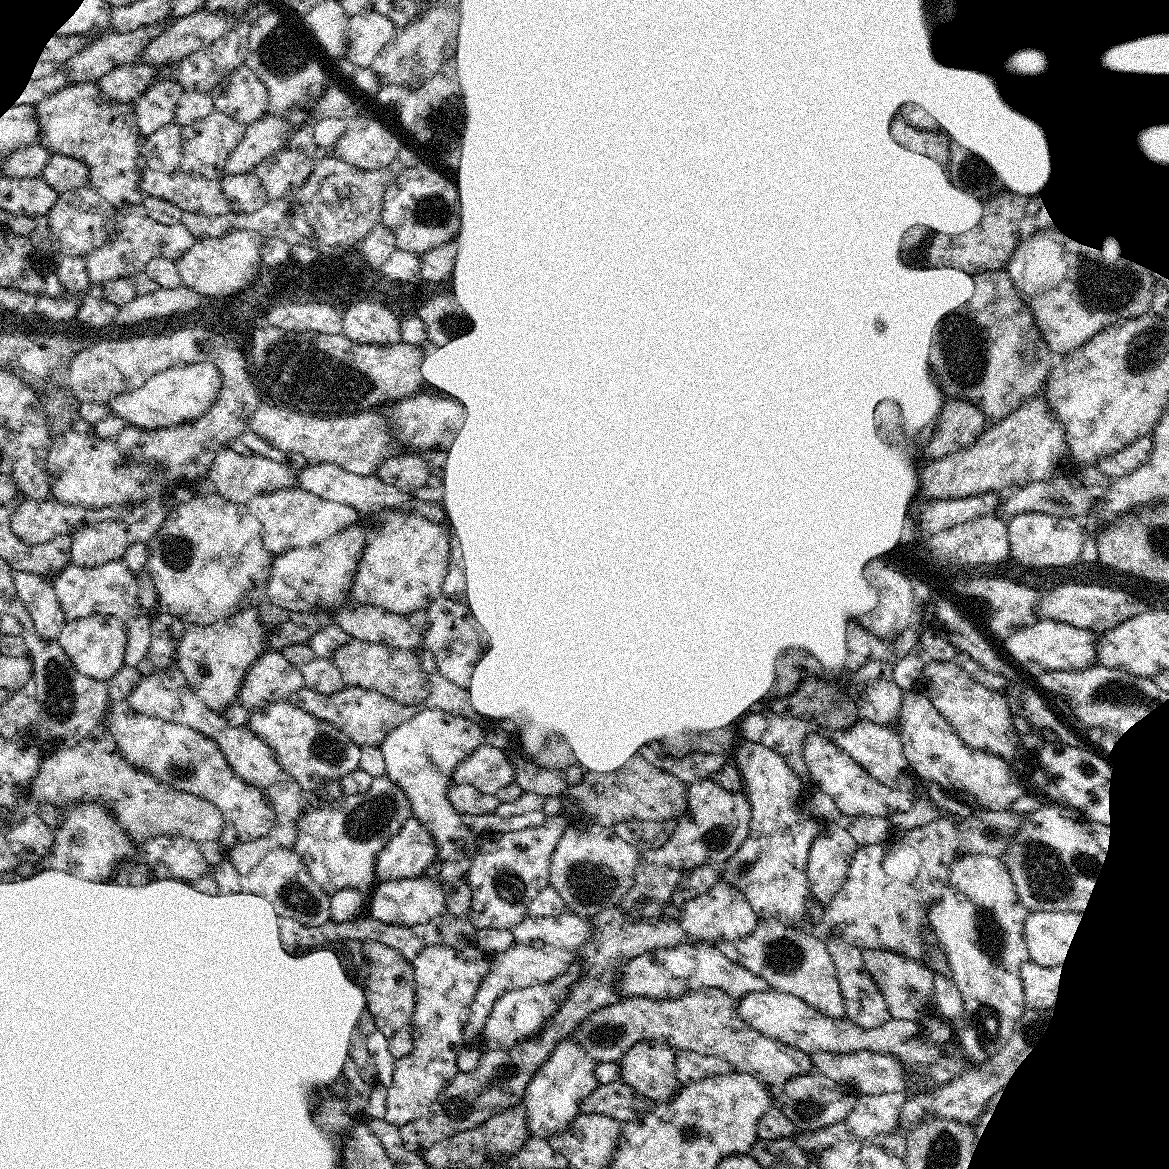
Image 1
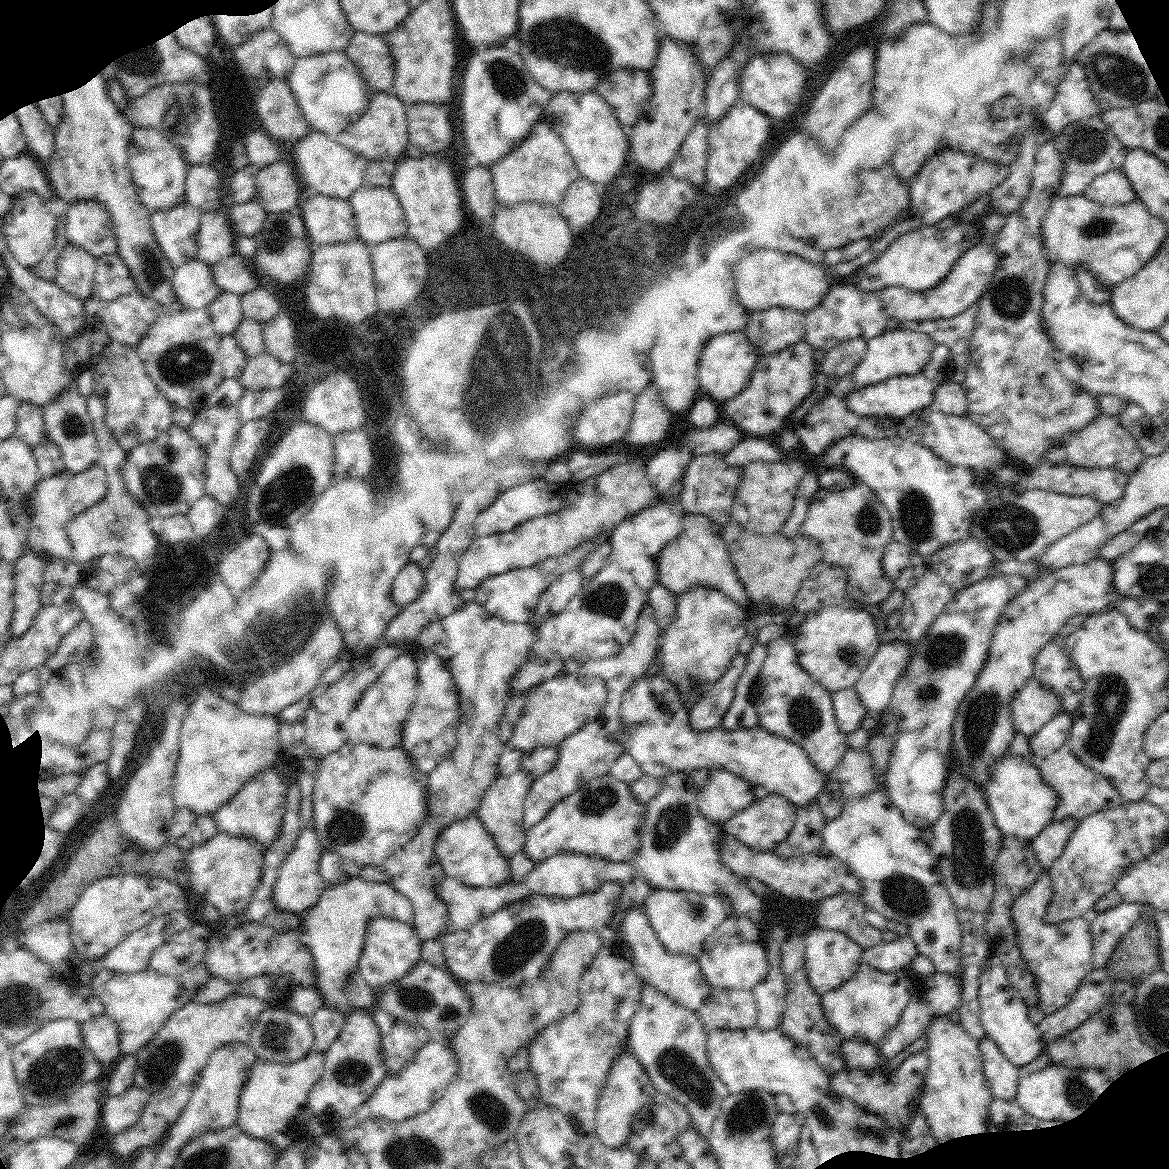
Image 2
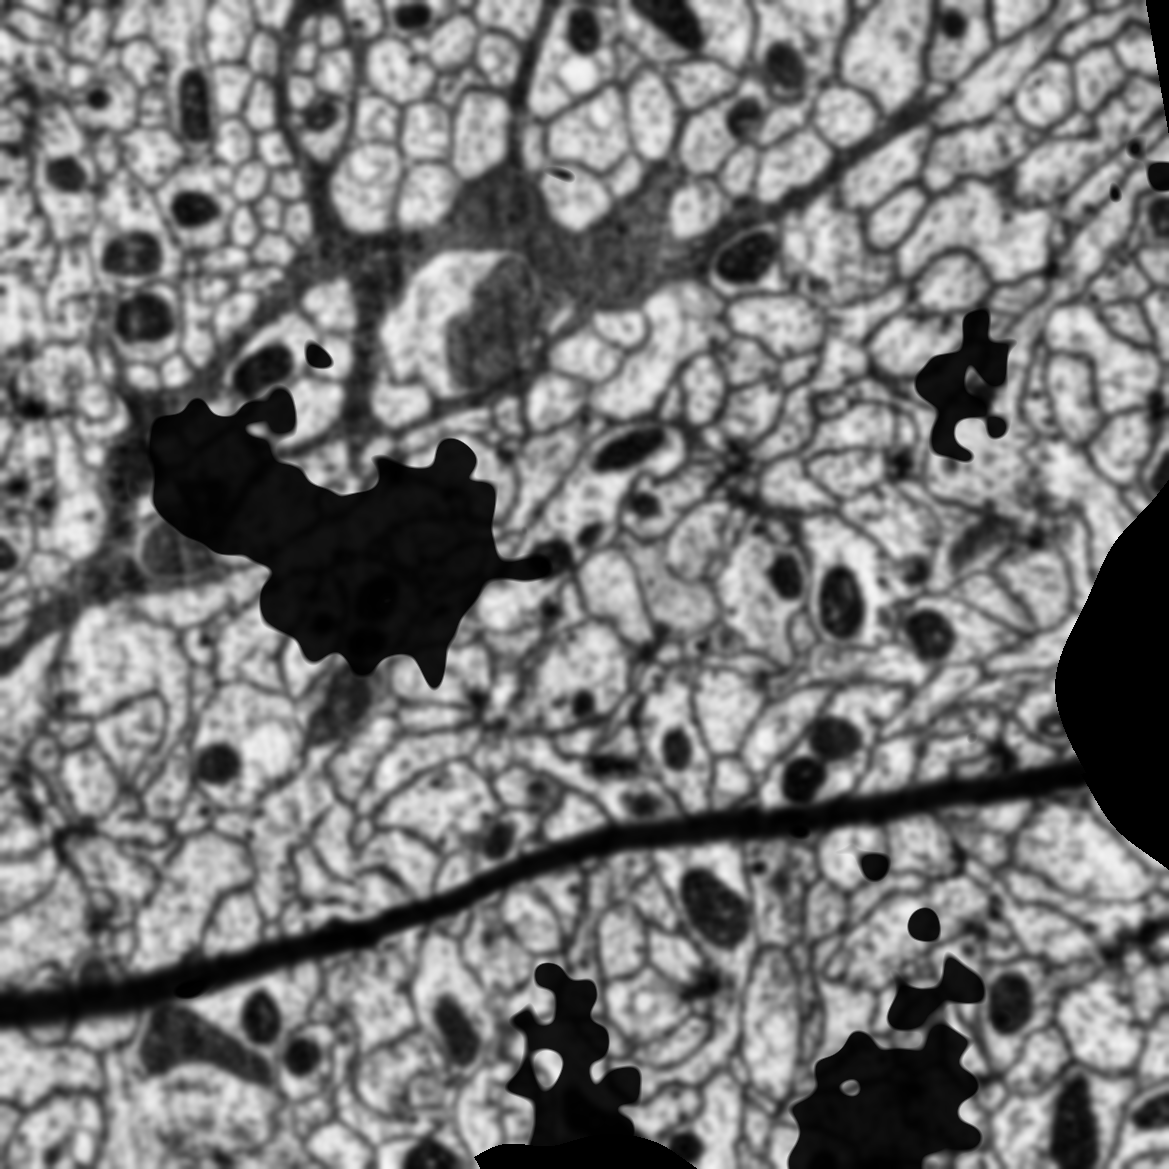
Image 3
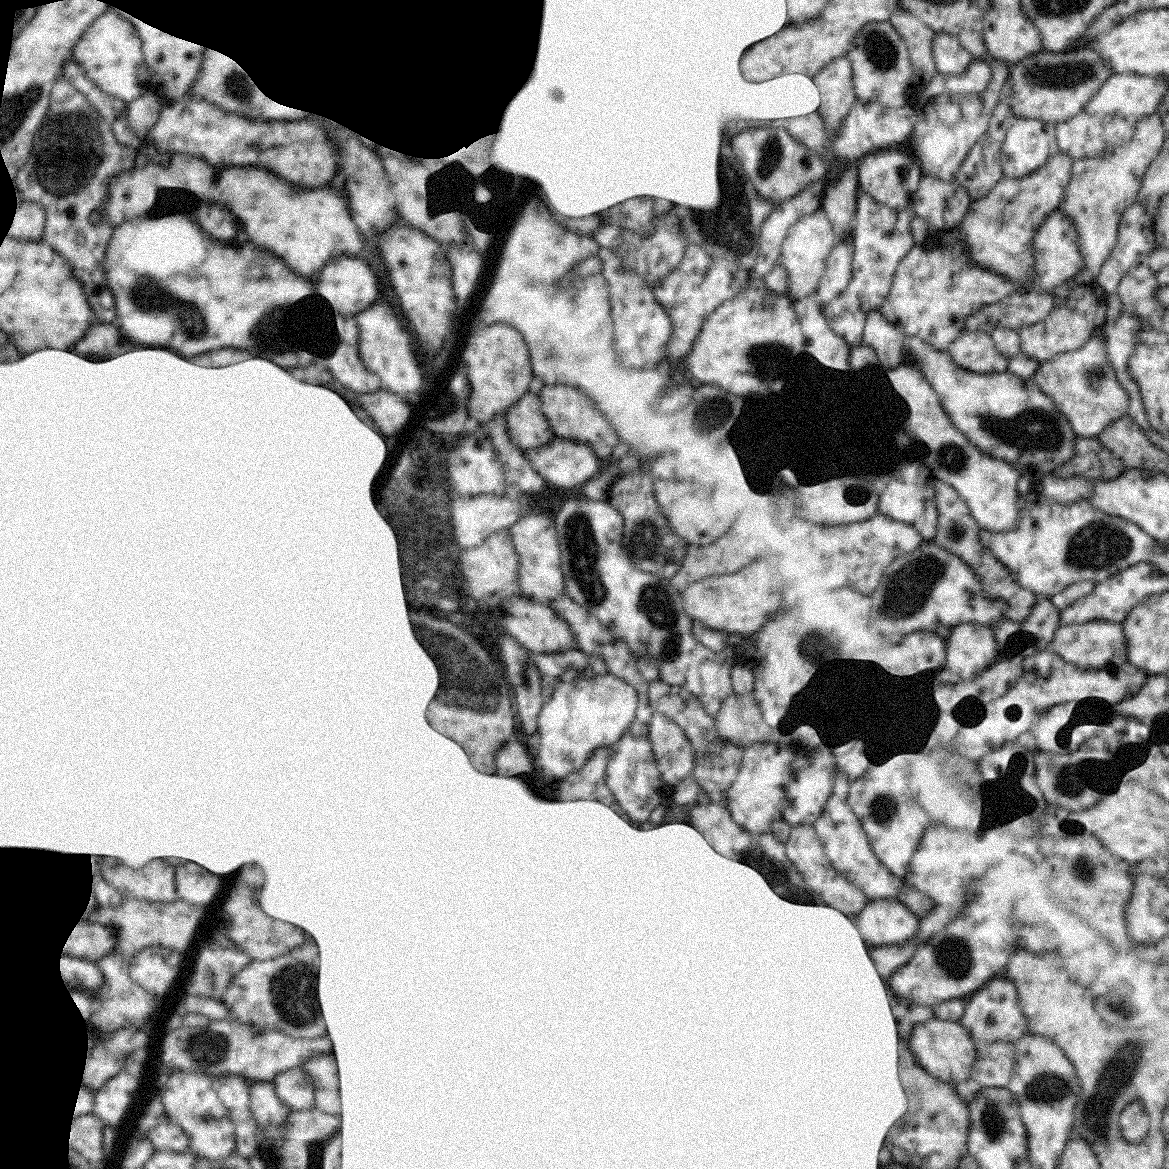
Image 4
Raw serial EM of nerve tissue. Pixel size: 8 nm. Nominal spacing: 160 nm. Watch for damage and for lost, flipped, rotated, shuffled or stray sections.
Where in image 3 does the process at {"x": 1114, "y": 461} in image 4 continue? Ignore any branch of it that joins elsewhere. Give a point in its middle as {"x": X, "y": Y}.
{"x": 778, "y": 869}

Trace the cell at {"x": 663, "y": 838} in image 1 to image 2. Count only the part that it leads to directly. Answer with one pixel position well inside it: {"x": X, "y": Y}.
{"x": 825, "y": 587}

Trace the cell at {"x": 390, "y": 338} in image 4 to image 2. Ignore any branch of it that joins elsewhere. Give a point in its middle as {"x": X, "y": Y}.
{"x": 735, "y": 143}

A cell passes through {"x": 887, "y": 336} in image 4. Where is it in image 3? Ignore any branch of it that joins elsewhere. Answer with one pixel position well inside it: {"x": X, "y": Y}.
{"x": 949, "y": 683}

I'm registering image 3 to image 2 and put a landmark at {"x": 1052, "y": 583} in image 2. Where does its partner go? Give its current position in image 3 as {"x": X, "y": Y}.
{"x": 951, "y": 700}

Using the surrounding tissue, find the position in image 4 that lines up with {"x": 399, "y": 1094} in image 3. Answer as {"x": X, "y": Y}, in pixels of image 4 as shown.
{"x": 1159, "y": 903}

